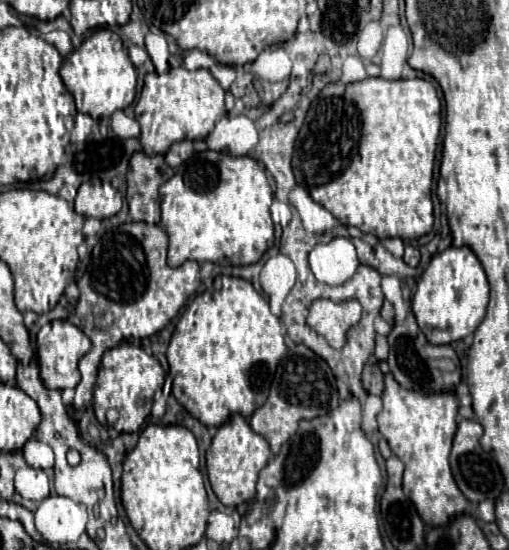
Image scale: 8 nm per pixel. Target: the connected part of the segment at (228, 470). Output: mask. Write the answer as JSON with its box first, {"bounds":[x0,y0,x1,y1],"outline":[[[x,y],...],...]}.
{"bounds":[207,415,271,507],"outline":[[[233,415],[229,423],[221,425],[207,451],[207,475],[219,501],[223,505],[235,507],[239,503],[253,499],[259,471],[269,463],[269,459],[271,459],[269,443],[259,433],[253,433],[245,417]]]}

